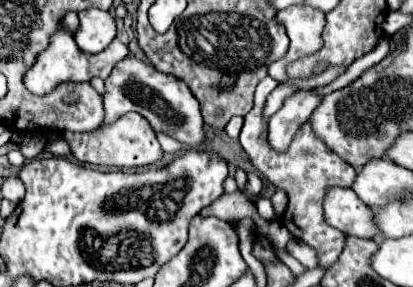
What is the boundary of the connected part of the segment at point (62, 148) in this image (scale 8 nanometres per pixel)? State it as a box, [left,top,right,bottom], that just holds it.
[44,138,71,157]

